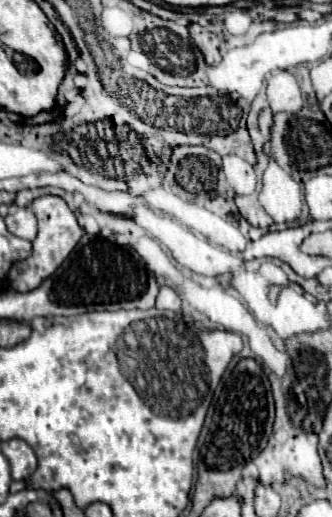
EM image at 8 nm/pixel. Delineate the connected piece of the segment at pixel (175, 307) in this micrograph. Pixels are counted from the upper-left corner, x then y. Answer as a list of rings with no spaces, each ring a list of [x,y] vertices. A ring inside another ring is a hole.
[[[161,286],[159,296],[157,296],[157,308],[179,312],[181,310],[181,300],[179,300],[177,292],[173,288],[169,288],[169,286]]]

